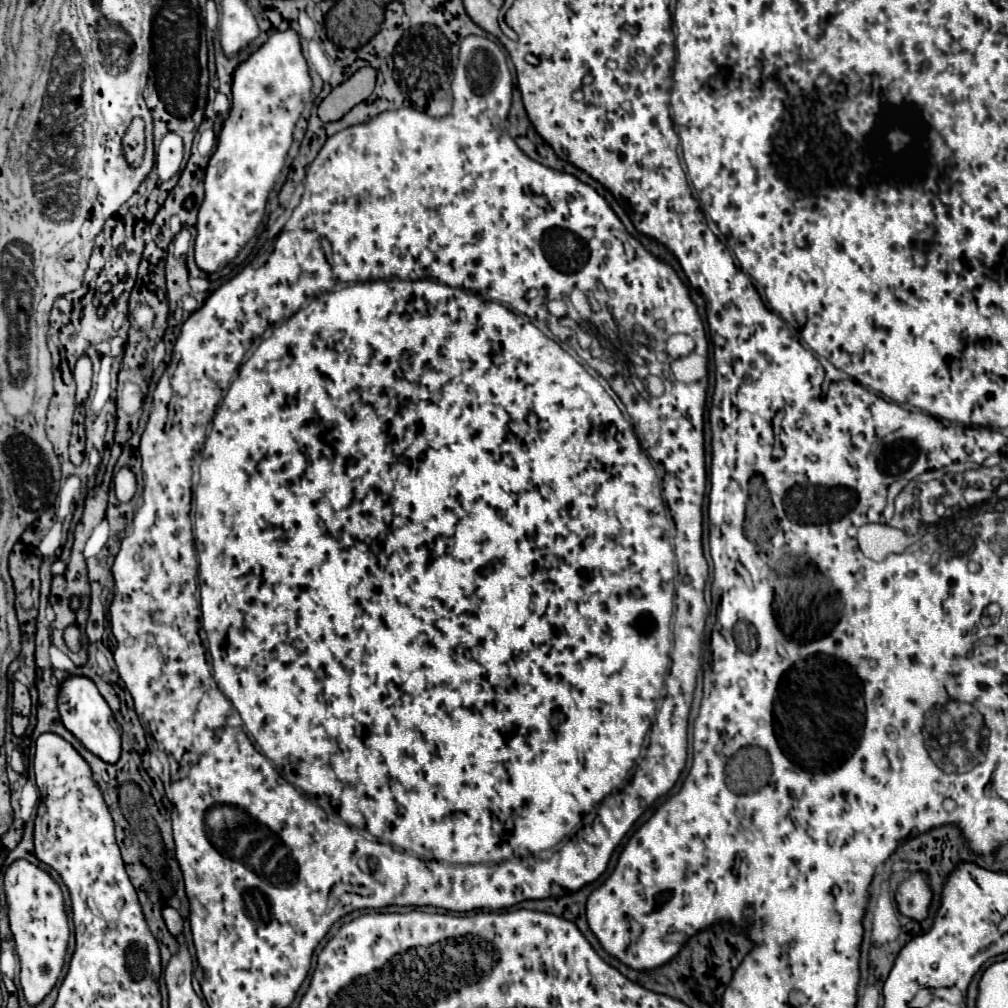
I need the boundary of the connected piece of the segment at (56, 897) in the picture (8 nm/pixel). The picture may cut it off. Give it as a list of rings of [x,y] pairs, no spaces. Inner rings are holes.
[[[16,860],[4,874],[4,890],[8,902],[10,930],[16,942],[16,954],[20,958],[20,984],[24,1000],[30,1006],[40,1004],[48,992],[56,986],[64,968],[66,944],[70,936],[68,918],[64,912],[64,898],[60,886],[50,878],[48,872],[34,866],[28,860]]]

